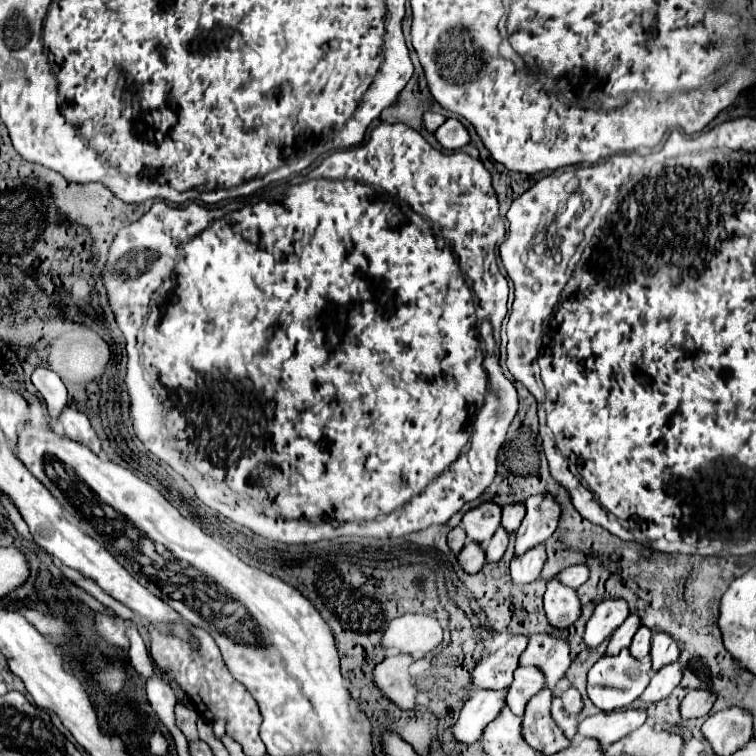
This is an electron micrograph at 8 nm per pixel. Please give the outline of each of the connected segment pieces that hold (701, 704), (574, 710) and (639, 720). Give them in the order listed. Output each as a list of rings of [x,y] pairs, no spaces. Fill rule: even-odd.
[[[689,691],[681,703],[681,715],[683,719],[703,717],[711,711],[713,703],[715,695],[711,695],[711,691]]]
[[[571,687],[569,691],[565,691],[561,699],[563,699],[563,707],[565,707],[565,711],[567,711],[569,715],[579,715],[579,713],[583,711],[581,693],[579,693],[575,687]]]
[[[623,709],[613,713],[597,713],[579,723],[579,735],[599,739],[601,747],[609,747],[627,733],[635,731],[645,723],[647,715],[643,709]]]

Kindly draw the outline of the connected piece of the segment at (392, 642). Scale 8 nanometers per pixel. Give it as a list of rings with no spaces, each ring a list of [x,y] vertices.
[[[403,615],[389,623],[383,645],[395,653],[409,653],[417,659],[439,647],[443,641],[443,629],[431,615]]]

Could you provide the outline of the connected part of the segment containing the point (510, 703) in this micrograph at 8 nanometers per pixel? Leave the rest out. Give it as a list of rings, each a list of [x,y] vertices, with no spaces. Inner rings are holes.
[[[519,667],[515,671],[515,679],[509,685],[509,693],[507,693],[507,707],[523,717],[523,711],[527,707],[527,699],[531,699],[531,695],[537,695],[537,691],[541,691],[545,687],[543,681],[543,671],[539,671],[537,667]]]

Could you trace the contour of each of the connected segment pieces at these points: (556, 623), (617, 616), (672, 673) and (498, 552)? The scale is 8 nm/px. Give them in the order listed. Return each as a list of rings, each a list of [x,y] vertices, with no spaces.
[[[549,579],[545,591],[545,613],[553,627],[565,629],[573,625],[581,613],[581,605],[575,589],[563,587],[559,579]]]
[[[607,599],[599,603],[591,619],[587,621],[583,635],[585,643],[589,647],[599,647],[627,619],[627,615],[629,615],[629,605],[625,599]]]
[[[679,661],[675,663],[669,663],[667,667],[661,667],[653,677],[651,677],[651,683],[649,687],[643,691],[641,699],[643,701],[649,701],[649,703],[655,703],[659,699],[665,699],[683,679],[683,665]]]
[[[499,527],[493,535],[493,539],[489,541],[489,547],[485,549],[487,561],[499,561],[505,553],[507,545],[509,545],[509,535],[507,535],[507,531],[503,531],[503,527]]]

